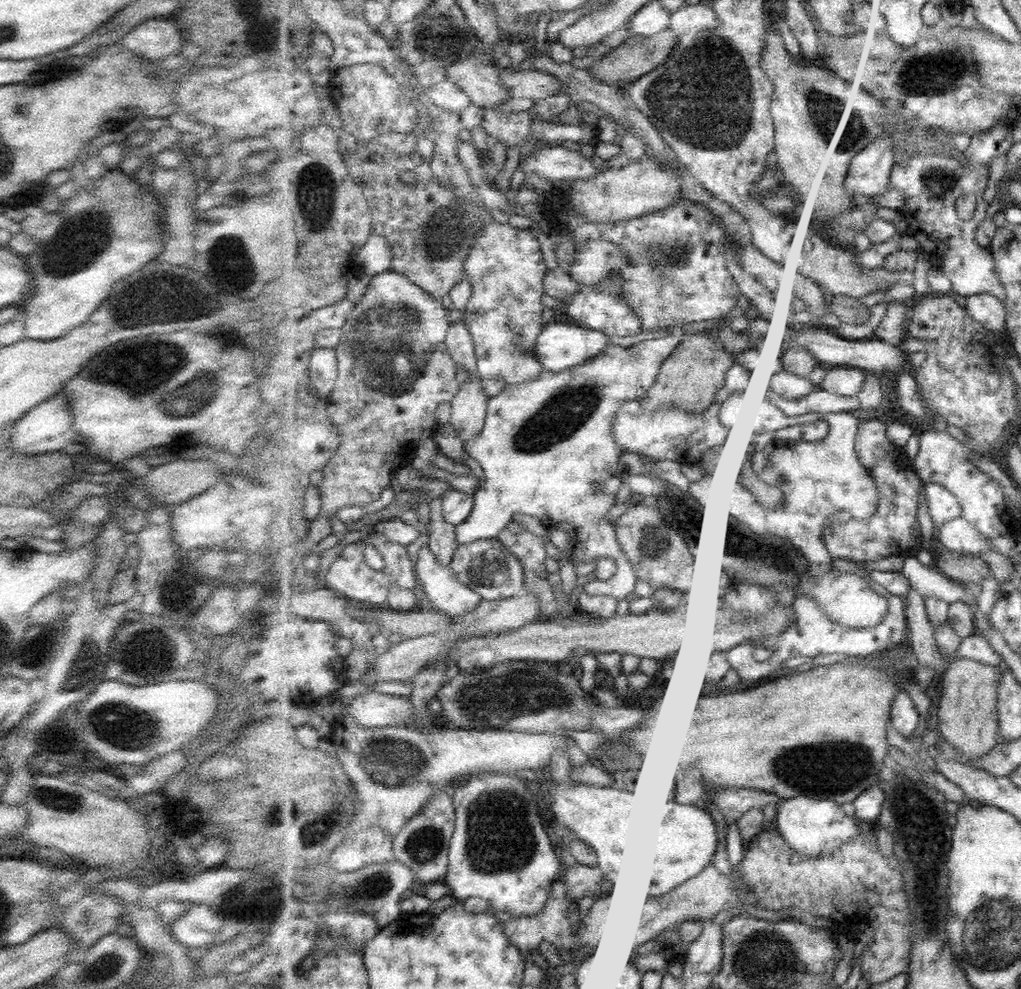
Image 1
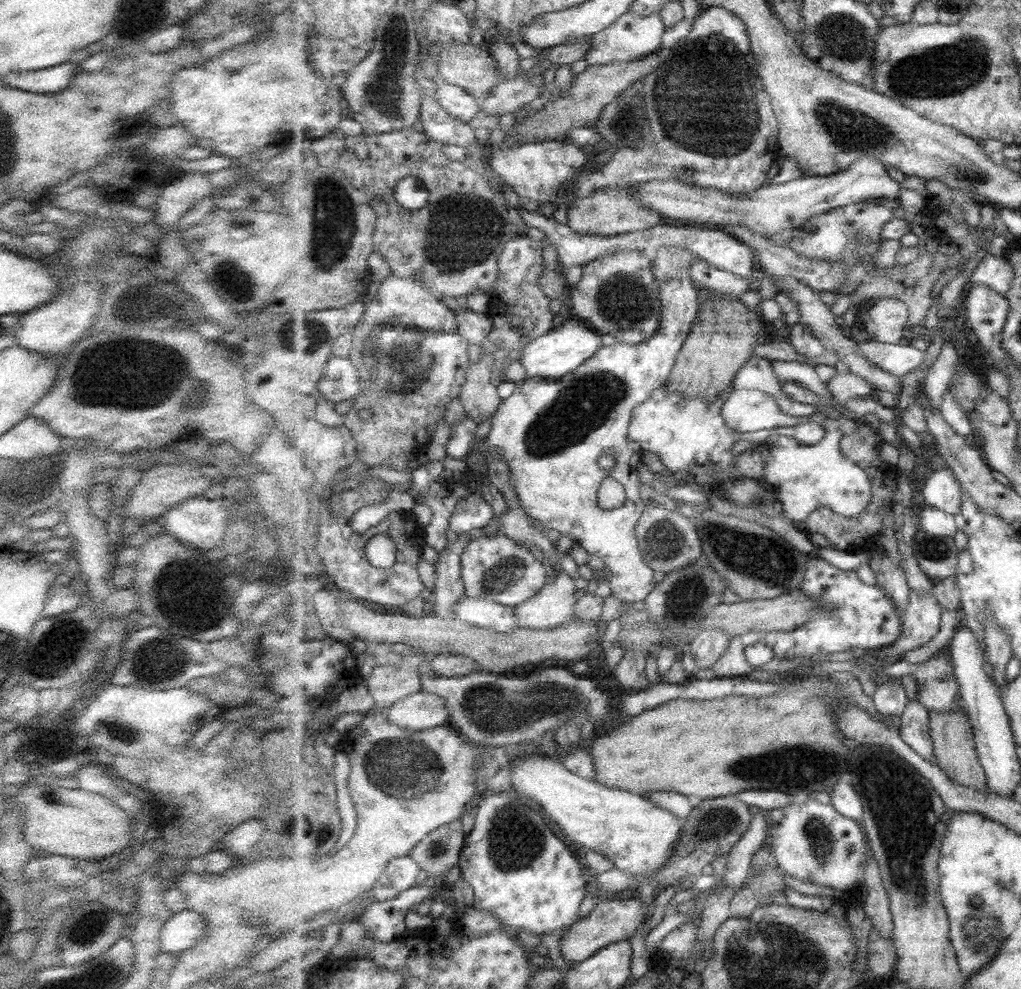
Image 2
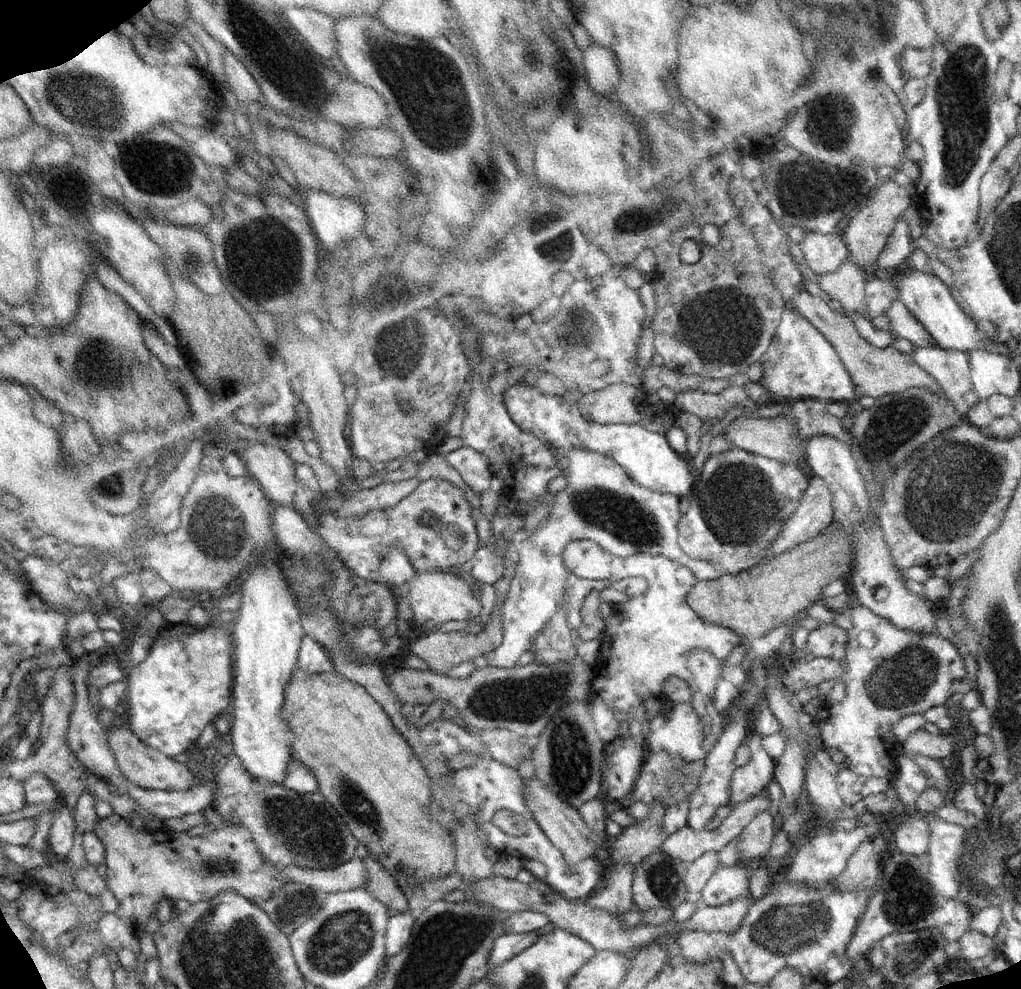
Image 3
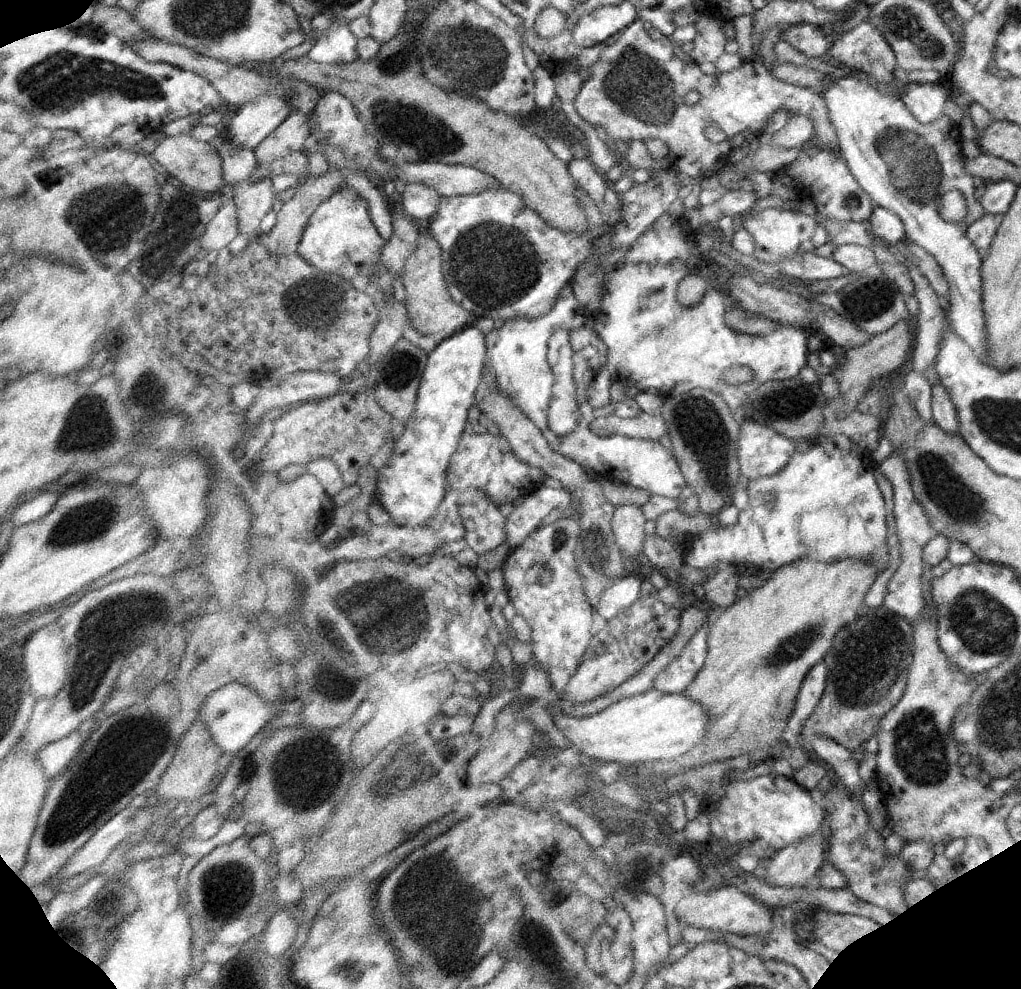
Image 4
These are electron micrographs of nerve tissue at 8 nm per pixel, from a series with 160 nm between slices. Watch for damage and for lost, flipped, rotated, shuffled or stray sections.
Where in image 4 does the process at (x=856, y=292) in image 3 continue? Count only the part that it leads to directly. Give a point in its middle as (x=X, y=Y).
(x=255, y=199)

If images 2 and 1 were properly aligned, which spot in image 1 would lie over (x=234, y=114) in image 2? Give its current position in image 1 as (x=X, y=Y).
(x=220, y=110)

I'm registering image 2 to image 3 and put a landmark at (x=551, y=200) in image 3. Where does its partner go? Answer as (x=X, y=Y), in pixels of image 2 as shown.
(x=271, y=319)

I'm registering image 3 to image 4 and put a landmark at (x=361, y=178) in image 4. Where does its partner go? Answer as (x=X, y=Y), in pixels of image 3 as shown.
(x=842, y=383)

